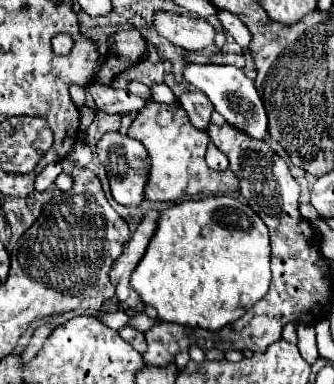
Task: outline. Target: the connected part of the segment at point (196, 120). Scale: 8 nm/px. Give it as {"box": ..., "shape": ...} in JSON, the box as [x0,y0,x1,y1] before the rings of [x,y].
{"box":[178,91,214,129],"shape":[[[184,91],[178,101],[186,109],[186,113],[188,113],[188,117],[190,117],[194,127],[198,127],[198,129],[206,129],[208,127],[210,113],[214,111],[214,107],[208,101],[208,97],[204,97],[204,93],[200,93],[200,91],[196,91],[196,93]]]}

